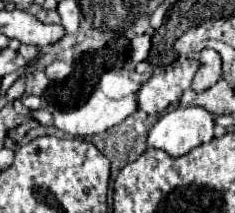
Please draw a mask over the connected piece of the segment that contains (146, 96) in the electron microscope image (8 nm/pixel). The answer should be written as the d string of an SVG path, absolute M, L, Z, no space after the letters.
M195 59L185 61L183 65L153 75L137 93L137 103L145 113L161 113L171 105L179 103L179 97L191 89L191 81L199 69Z

